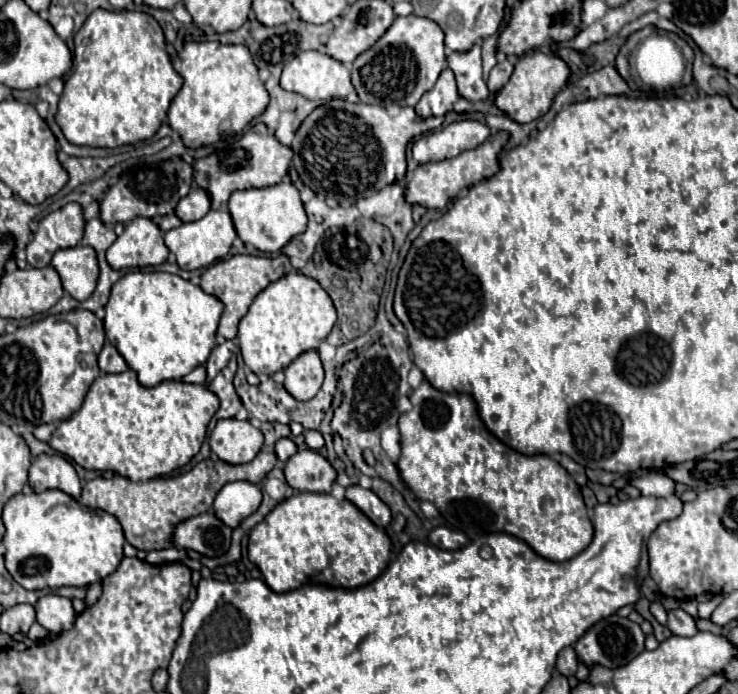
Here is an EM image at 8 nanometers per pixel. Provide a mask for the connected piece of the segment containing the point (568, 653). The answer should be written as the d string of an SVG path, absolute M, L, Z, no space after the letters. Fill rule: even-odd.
M567 647L565 651L561 651L557 659L557 671L565 677L573 677L577 673L577 657L575 657L573 647Z

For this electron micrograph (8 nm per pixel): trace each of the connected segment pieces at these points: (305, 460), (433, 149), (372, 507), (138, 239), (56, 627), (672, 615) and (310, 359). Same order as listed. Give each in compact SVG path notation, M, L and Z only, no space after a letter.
M299 451L285 463L287 483L295 491L313 491L313 493L331 493L333 483L337 481L335 467L317 451Z
M457 121L415 141L413 159L417 163L451 159L457 157L461 151L483 145L489 137L491 131L487 125L479 121Z
M359 485L347 487L345 495L355 507L359 507L377 527L385 527L391 521L391 511L389 507L371 491L371 489L361 489Z
M137 217L125 225L123 235L107 249L107 263L113 269L143 269L143 267L157 267L165 263L169 257L169 249L163 243L161 229L147 217Z
M45 595L37 601L37 621L49 631L49 633L63 633L73 629L75 625L75 609L71 599L59 597L59 595Z
M671 609L671 611L667 611L667 617L669 617L669 629L673 635L691 637L697 633L695 619L689 613L685 613L683 609Z
M317 351L301 353L289 367L285 367L285 389L301 401L317 395L323 383L323 363Z

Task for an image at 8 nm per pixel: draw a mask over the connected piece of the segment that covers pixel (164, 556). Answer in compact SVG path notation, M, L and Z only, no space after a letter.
M172 547L171 549L155 550L148 552L145 561L152 565L161 565L186 559L186 550Z

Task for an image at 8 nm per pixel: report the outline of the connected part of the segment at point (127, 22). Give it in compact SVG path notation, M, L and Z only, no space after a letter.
M95 9L75 33L73 71L65 81L55 121L73 145L133 145L157 133L179 89L181 75L173 69L163 31L151 15Z

